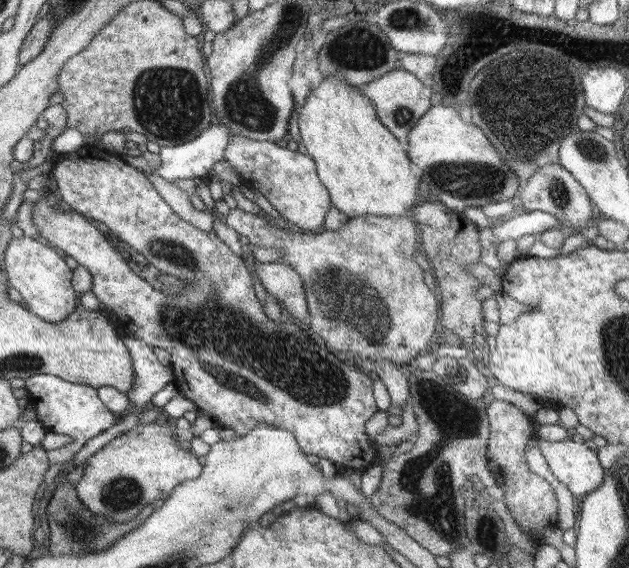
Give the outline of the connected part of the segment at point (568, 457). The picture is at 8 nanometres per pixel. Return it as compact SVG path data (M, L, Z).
M570 437L557 443L538 443L549 471L573 497L590 494L605 477L597 453L581 443L574 443Z

